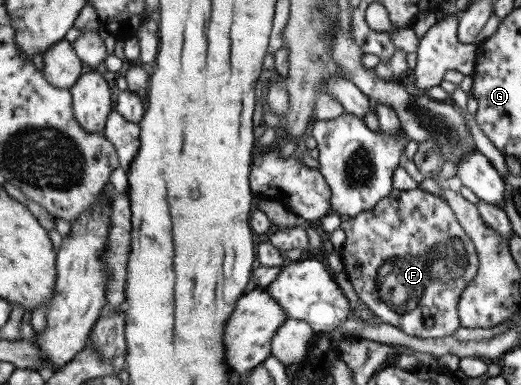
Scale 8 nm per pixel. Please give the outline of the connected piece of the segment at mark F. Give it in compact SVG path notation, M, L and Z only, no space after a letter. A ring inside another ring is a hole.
M395 188L393 194L381 200L373 210L349 217L342 223L341 229L347 236L340 249L342 270L354 286L357 296L382 322L397 326L418 338L451 336L461 327L456 305L460 294L477 273L478 259L470 238L464 234L444 200L420 188Z

